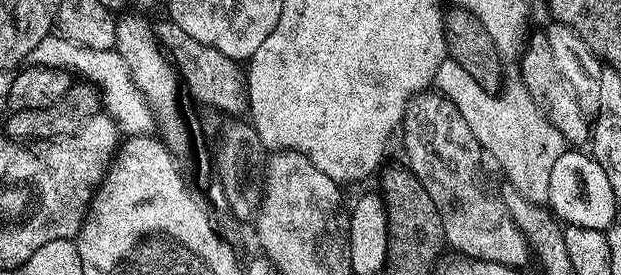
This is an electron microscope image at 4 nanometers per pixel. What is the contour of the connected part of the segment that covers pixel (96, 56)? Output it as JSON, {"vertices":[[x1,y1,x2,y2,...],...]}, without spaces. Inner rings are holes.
{"vertices":[[53,32,38,48,30,51,25,63,28,66,56,67,59,70,82,74,85,81,94,83,101,93,101,101,109,117,115,118,121,131,129,137,145,137,151,135,156,128,155,115,152,107,145,100,144,94,134,84,126,62,114,48,94,49,78,45,63,35]]}

